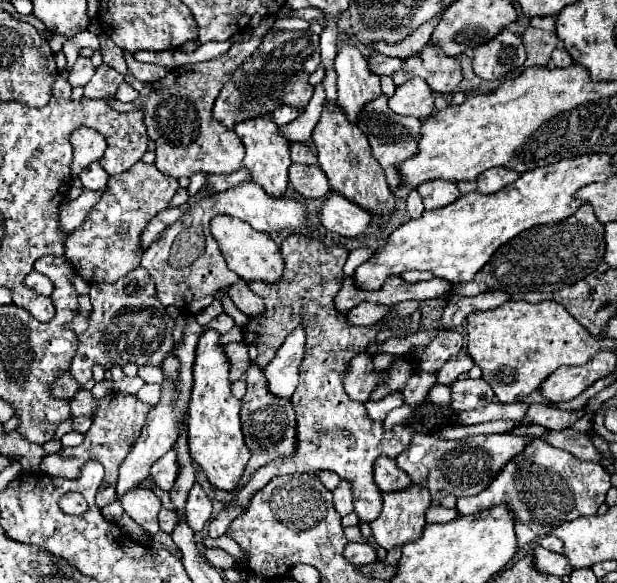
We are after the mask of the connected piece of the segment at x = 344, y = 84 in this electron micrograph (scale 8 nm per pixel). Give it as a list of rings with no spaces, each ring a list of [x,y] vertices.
[[[346,36],[338,48],[334,70],[338,74],[338,106],[346,112],[350,122],[356,122],[358,112],[380,90],[380,76],[372,74],[366,56],[354,44],[352,36]]]

